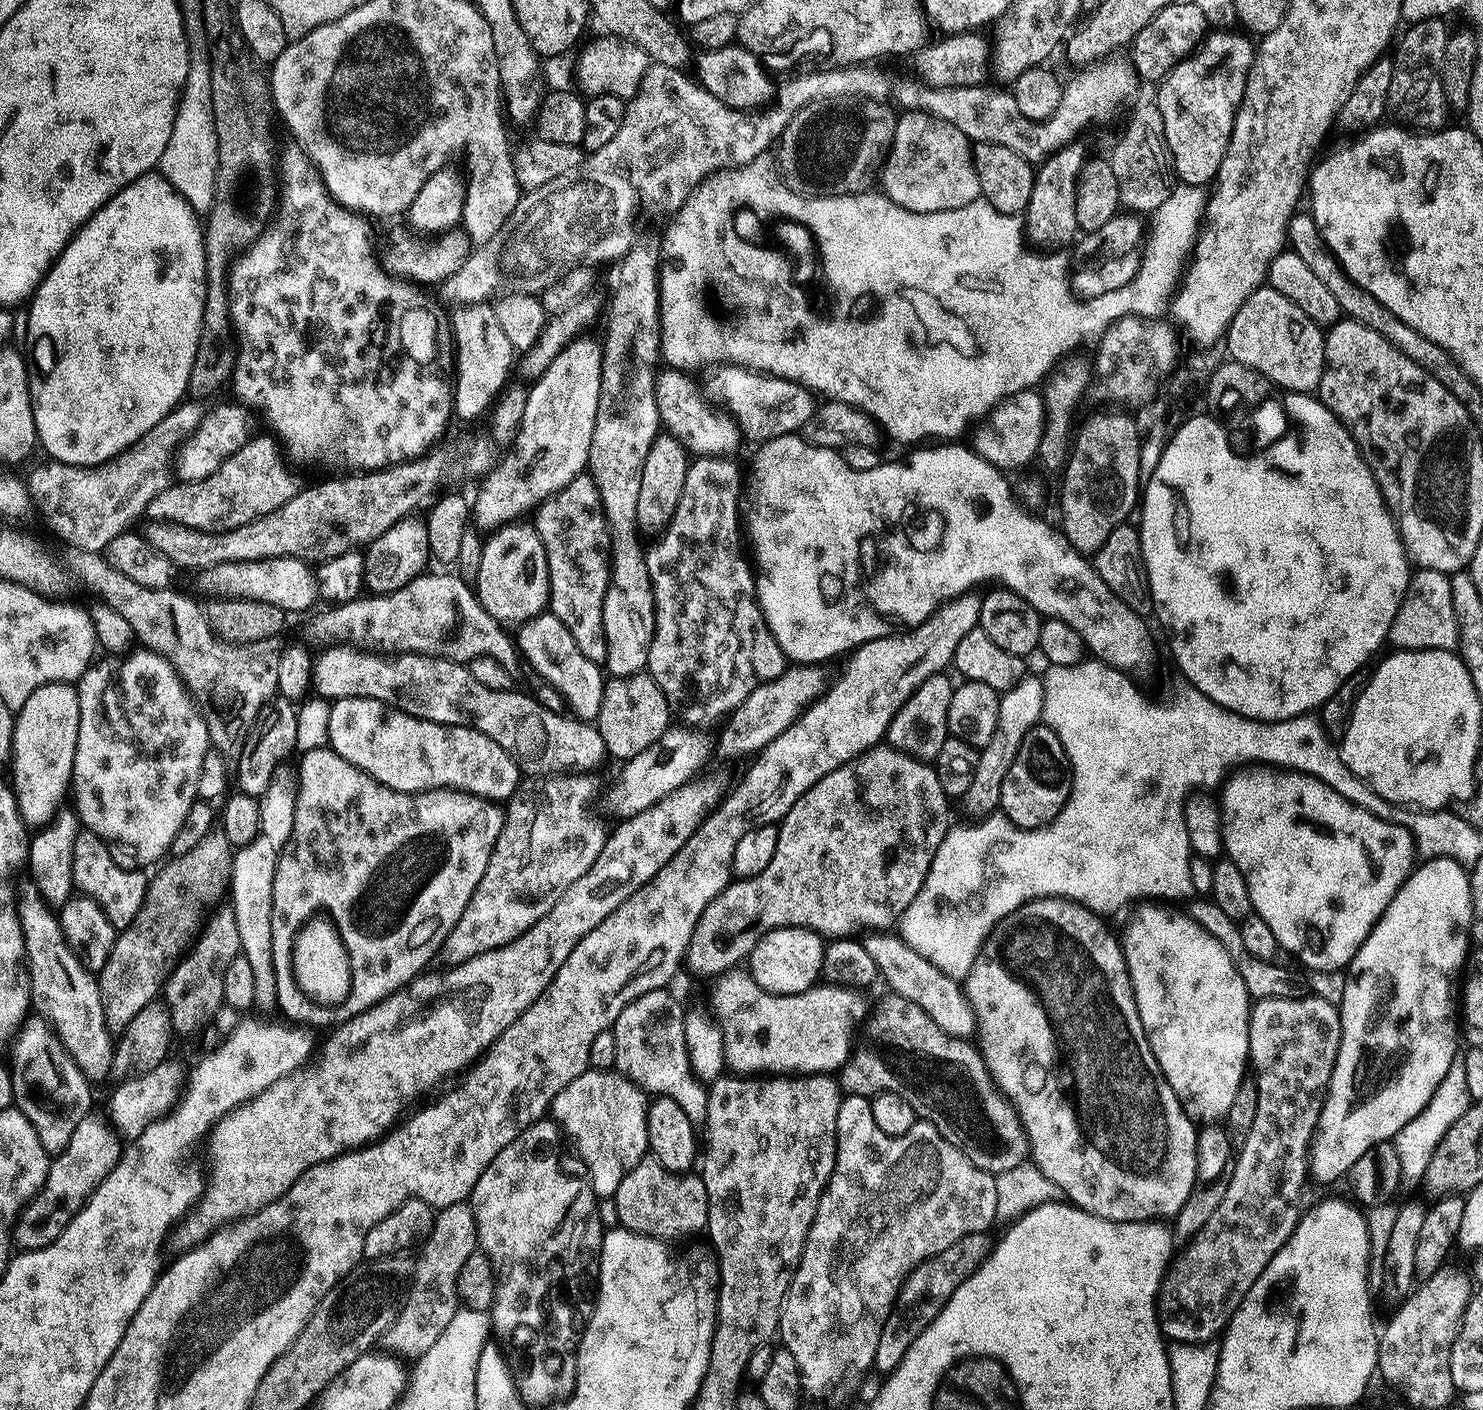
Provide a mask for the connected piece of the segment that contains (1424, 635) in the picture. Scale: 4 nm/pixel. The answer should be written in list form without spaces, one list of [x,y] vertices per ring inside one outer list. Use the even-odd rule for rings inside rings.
[[[1424,568],[1421,572],[1413,571],[1411,573],[1408,589],[1404,592],[1403,596],[1399,597],[1396,613],[1394,614],[1394,618],[1390,621],[1388,626],[1388,634],[1386,637],[1387,643],[1390,642],[1393,645],[1391,646],[1396,650],[1403,650],[1405,652],[1421,652],[1422,650],[1442,650],[1443,652],[1451,652],[1453,649],[1459,645],[1460,635],[1458,634],[1458,626],[1456,625],[1456,615],[1454,614],[1454,602],[1452,601],[1452,581],[1446,575],[1443,576],[1442,573],[1439,572],[1436,568]]]

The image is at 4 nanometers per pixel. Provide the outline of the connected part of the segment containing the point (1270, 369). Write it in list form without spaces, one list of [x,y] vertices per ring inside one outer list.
[[[1270,286],[1257,287],[1255,292],[1249,294],[1244,305],[1238,310],[1238,314],[1228,325],[1226,341],[1228,340],[1228,352],[1237,364],[1245,364],[1254,370],[1261,372],[1266,379],[1271,380],[1277,389],[1288,388],[1289,393],[1311,393],[1319,389],[1320,379],[1324,373],[1324,342],[1326,336],[1321,325],[1314,323],[1290,298],[1278,294]]]

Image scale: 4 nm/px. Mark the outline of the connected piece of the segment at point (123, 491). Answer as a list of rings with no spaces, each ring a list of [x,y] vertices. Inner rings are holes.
[[[192,402],[177,404],[127,450],[105,464],[92,465],[96,472],[72,472],[72,464],[59,462],[38,465],[26,477],[27,489],[60,542],[70,548],[103,553],[109,542],[129,527],[128,522],[139,512],[143,513],[161,489],[169,487],[170,450],[192,435],[202,416],[195,407],[199,408]],[[48,480],[52,480],[52,500],[48,500]],[[56,484],[60,484],[60,492],[56,492]],[[40,488],[44,488],[43,498],[40,498]]]

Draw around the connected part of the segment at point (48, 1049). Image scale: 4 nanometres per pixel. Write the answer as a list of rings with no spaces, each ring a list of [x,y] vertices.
[[[29,1015],[15,1037],[16,1066],[10,1072],[10,1096],[15,1107],[34,1126],[44,1149],[59,1154],[68,1149],[76,1127],[89,1115],[92,1092],[88,1089],[90,1081],[64,1049],[63,1039],[57,1033],[55,1036],[47,1024],[49,1021],[40,1016]]]

